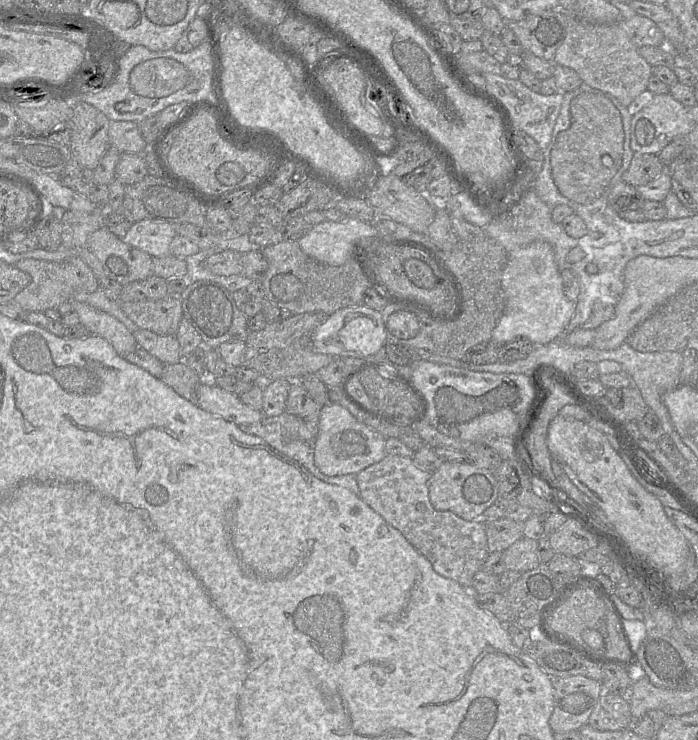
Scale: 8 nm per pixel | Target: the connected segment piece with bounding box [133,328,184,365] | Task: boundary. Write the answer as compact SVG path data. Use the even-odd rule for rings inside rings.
M137 329L133 335L140 348L156 357L164 365L176 364L182 360L180 345L175 336L161 336L145 329Z

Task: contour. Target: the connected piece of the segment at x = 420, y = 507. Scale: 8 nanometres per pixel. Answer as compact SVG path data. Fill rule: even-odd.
M387 455L357 474L359 496L400 531L438 574L471 589L475 574L489 555L485 523L481 519L467 521L451 511L436 509L429 497L431 474L418 468L410 457Z

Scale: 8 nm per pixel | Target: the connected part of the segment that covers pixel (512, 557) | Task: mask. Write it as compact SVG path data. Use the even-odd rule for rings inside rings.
M522 537L502 552L506 570L521 573L537 568L540 565L538 558L538 541Z

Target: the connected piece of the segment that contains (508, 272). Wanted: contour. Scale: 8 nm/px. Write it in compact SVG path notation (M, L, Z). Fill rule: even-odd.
M535 241L510 251L502 271L501 286L505 294L505 309L491 340L506 343L514 339L528 339L534 345L546 345L565 334L575 303L564 294L554 250L549 243Z

